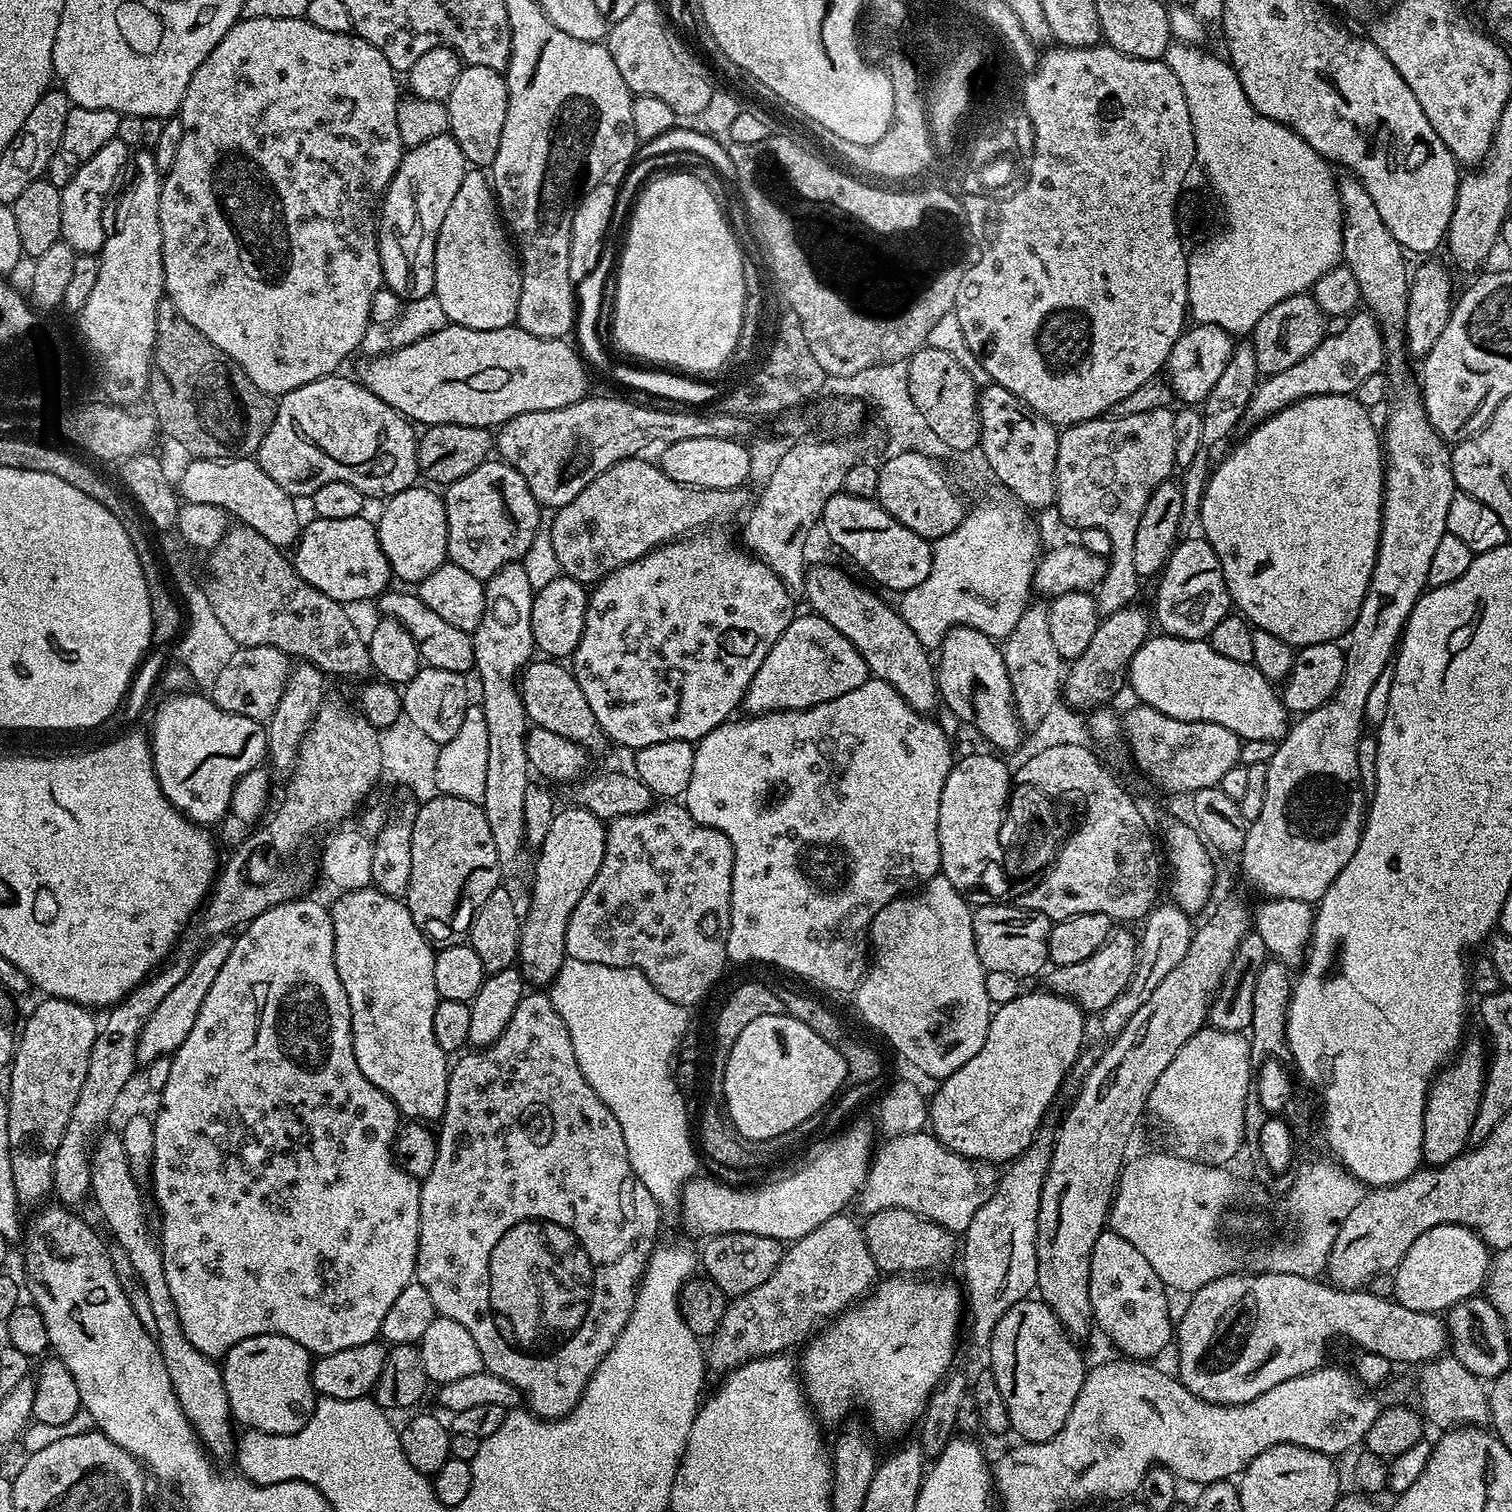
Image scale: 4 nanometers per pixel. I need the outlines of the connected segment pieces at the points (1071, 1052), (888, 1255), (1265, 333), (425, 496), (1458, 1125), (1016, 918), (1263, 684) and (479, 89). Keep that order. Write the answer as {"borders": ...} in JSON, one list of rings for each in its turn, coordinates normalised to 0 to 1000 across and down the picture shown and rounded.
{"borders":[[[[690,655],[690,656],[677,656],[675,659],[672,659],[670,661],[667,661],[661,667],[655,670],[652,681],[652,689],[639,705],[631,708],[631,710],[624,712],[621,715],[622,720],[615,725],[615,749],[619,753],[622,754],[630,762],[636,763],[640,767],[652,767],[654,769],[669,769],[673,765],[677,763],[681,759],[686,749],[691,743],[690,737],[693,735],[693,732],[698,728],[698,724],[704,717],[704,714],[706,712],[706,708],[712,704],[712,700],[714,698],[714,695],[717,693],[717,674],[718,670],[716,667],[713,666],[710,661],[706,661],[704,659],[701,659],[699,656]]],[[[587,799],[576,802],[571,808],[571,821],[580,839],[585,843],[614,843],[616,839],[624,839],[633,830],[634,820],[617,807],[610,806],[602,800]]],[[[867,194],[854,196],[845,200],[845,202],[835,208],[835,210],[827,220],[827,227],[829,237],[832,239],[832,245],[836,249],[842,249],[853,242],[857,241],[858,239],[861,239],[861,237],[864,237],[864,234],[866,234],[869,229],[876,226],[876,222],[876,208],[872,200],[869,200]]],[[[273,321],[256,329],[257,334],[252,337],[251,345],[249,343],[247,347],[260,382],[268,384],[270,388],[276,388],[296,370],[294,329],[288,322],[278,322]]],[[[972,687],[966,695],[950,710],[950,714],[944,720],[942,747],[940,747],[941,769],[953,772],[972,759],[972,747],[975,745],[975,737],[980,729],[981,712],[983,711],[983,693],[978,688]]],[[[653,597],[644,603],[643,614],[647,634],[654,644],[665,643],[667,646],[683,646],[688,642],[690,644],[690,638],[694,637],[693,621],[696,609],[688,603],[669,599],[667,597]]],[[[762,419],[757,427],[750,433],[746,441],[745,452],[751,457],[751,463],[760,466],[763,470],[780,476],[790,478],[803,478],[816,483],[821,490],[843,489],[849,490],[853,481],[853,472],[849,468],[847,458],[843,456],[842,450],[838,450],[829,439],[816,438],[814,435],[808,435],[799,427],[798,423],[782,423],[772,419]]],[[[311,42],[305,44],[303,54],[300,54],[300,60],[298,60],[296,69],[296,87],[303,94],[308,106],[317,112],[325,112],[327,104],[329,102],[329,94],[332,94],[332,83],[335,83],[335,73],[336,72],[336,54],[331,48],[324,46],[318,42]]]]}

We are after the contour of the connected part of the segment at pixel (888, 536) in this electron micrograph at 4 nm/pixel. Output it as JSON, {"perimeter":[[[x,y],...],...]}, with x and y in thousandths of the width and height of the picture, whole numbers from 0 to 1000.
{"perimeter":[[[555,325],[546,332],[544,350],[583,390],[588,389],[597,393],[607,385],[612,385],[616,374],[616,360],[612,356],[599,351],[594,343],[586,340],[579,330],[565,329],[562,325]]]}

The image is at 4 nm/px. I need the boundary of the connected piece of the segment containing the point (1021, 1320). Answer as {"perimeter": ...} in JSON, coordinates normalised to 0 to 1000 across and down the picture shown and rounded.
{"perimeter":[[[679,858],[668,864],[663,872],[657,877],[656,884],[652,891],[655,907],[657,914],[660,914],[660,919],[663,919],[663,925],[665,927],[665,933],[668,935],[669,946],[675,949],[675,953],[686,955],[690,952],[697,951],[702,943],[705,943],[705,938],[708,938],[708,933],[710,933],[710,927],[717,916],[718,901],[711,886],[700,874],[697,866],[687,858]]]}

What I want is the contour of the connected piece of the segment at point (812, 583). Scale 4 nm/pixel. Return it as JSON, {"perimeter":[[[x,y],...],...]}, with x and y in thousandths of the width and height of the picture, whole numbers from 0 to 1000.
{"perimeter":[[[542,373],[534,376],[532,394],[537,399],[536,404],[542,407],[554,419],[562,422],[570,433],[575,445],[580,450],[585,450],[597,462],[600,463],[606,471],[616,472],[620,468],[619,457],[619,442],[614,429],[607,425],[607,419],[602,417],[595,404],[590,402],[581,394],[581,391],[576,388],[571,389],[563,381],[560,381],[550,373]]]}

